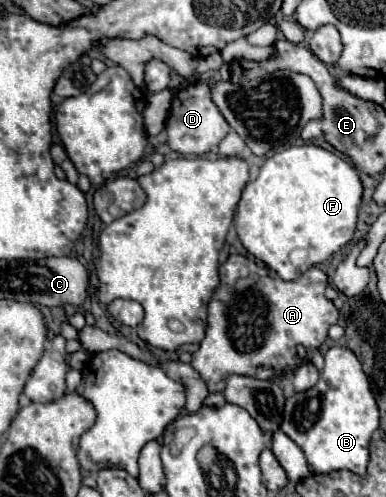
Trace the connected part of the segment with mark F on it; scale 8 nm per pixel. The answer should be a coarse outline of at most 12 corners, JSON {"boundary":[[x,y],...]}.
{"boundary":[[317,145],[271,155],[237,203],[291,281],[353,239],[361,179]]}

